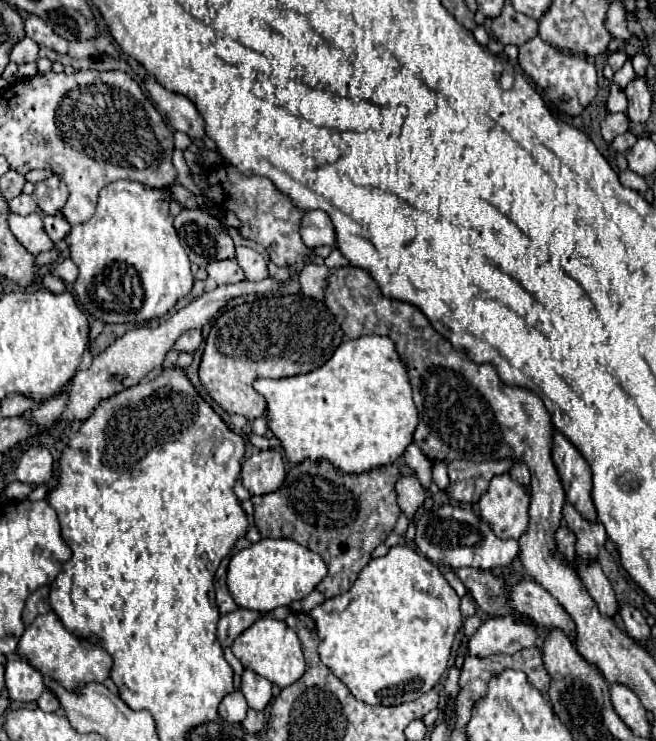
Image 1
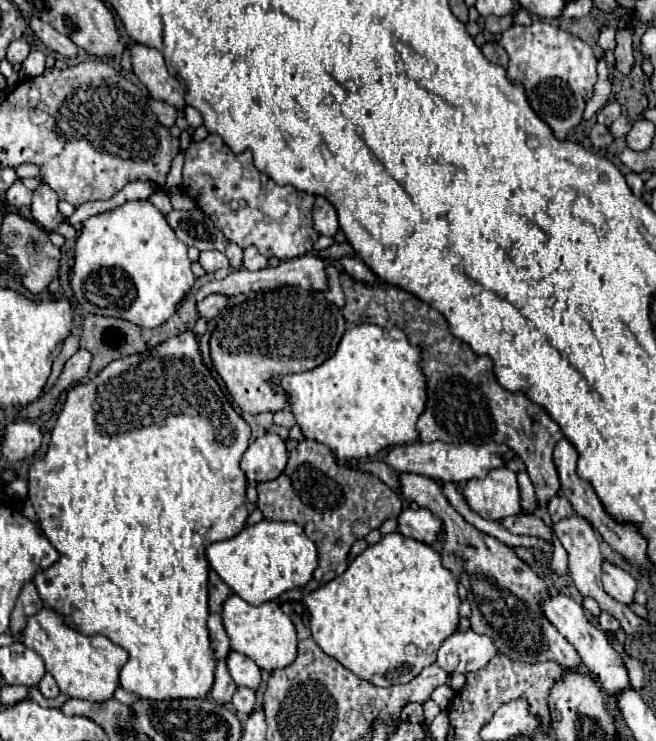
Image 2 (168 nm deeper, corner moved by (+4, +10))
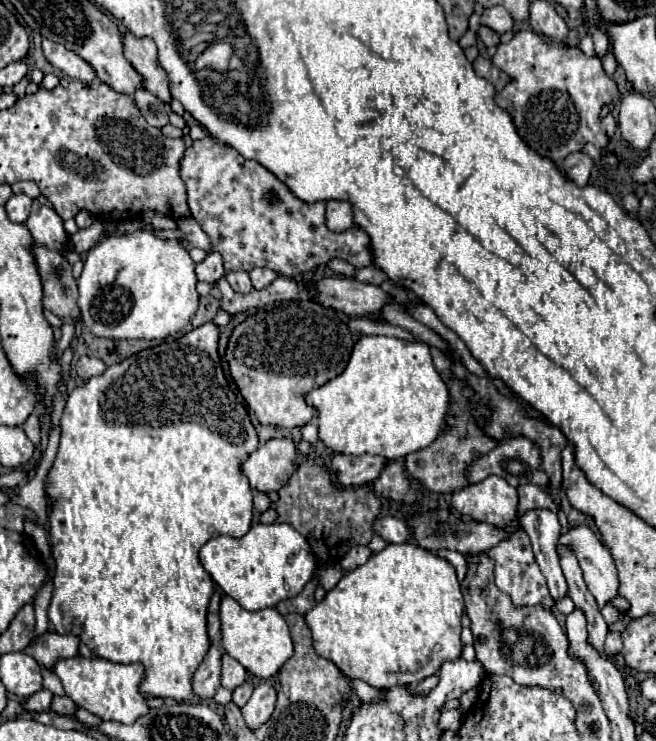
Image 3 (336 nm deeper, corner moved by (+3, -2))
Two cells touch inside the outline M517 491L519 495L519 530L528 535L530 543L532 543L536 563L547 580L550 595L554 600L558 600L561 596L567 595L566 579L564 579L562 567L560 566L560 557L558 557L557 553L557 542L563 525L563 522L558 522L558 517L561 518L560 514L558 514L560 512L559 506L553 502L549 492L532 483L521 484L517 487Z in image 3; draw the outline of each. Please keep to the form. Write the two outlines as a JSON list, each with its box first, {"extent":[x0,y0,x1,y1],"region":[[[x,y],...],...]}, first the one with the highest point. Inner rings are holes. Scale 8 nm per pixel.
[{"extent":[517,483,560,515],"region":[[[532,483],[521,484],[517,487],[519,501],[518,501],[518,515],[524,514],[527,510],[533,508],[547,508],[555,513],[560,512],[550,496],[551,494],[543,490],[540,486],[535,486]]]},{"extent":[519,508,567,600],"region":[[[533,508],[519,515],[520,529],[528,535],[536,563],[547,580],[548,590],[554,600],[567,595],[557,542],[563,522],[558,522],[560,514],[547,508]]]}]

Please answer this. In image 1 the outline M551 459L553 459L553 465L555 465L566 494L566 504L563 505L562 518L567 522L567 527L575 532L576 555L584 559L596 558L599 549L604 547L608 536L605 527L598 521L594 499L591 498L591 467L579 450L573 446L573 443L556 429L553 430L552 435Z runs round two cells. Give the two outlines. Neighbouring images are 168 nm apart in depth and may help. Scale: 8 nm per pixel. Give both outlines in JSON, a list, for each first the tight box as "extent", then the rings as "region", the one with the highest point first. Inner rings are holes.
[{"extent":[551,429,598,521],"region":[[[556,429],[552,435],[551,459],[563,485],[566,501],[571,502],[587,520],[598,521],[594,499],[591,498],[591,467],[573,443]]]},{"extent":[562,501,608,559],"region":[[[568,501],[563,505],[562,518],[567,522],[567,527],[575,532],[576,555],[584,559],[596,558],[599,549],[604,547],[608,539],[605,527],[600,521],[587,520]]]}]

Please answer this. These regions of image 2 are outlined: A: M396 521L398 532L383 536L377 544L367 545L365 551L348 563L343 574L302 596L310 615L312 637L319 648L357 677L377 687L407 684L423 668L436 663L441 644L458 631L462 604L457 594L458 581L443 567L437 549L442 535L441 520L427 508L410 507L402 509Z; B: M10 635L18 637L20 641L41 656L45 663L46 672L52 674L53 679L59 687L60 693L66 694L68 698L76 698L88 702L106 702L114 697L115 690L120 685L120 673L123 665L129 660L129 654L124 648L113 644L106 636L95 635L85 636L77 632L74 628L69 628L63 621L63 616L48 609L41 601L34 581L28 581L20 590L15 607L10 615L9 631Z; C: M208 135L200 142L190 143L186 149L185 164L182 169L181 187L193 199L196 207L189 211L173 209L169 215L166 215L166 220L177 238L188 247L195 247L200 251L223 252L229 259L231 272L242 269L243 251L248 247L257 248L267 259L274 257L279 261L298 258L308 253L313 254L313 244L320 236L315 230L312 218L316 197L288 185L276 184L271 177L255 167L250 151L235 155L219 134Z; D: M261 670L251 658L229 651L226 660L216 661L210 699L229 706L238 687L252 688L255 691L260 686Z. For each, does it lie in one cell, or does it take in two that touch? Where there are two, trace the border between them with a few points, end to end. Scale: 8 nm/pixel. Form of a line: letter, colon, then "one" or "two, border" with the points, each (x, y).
A: two, border (398, 532), (417, 539), (436, 546)
B: two, border (45, 606), (26, 622), (23, 631), (17, 636)
C: two, border (196, 207), (231, 242), (236, 243), (243, 249)
D: two, border (226, 660), (228, 673), (237, 687)

